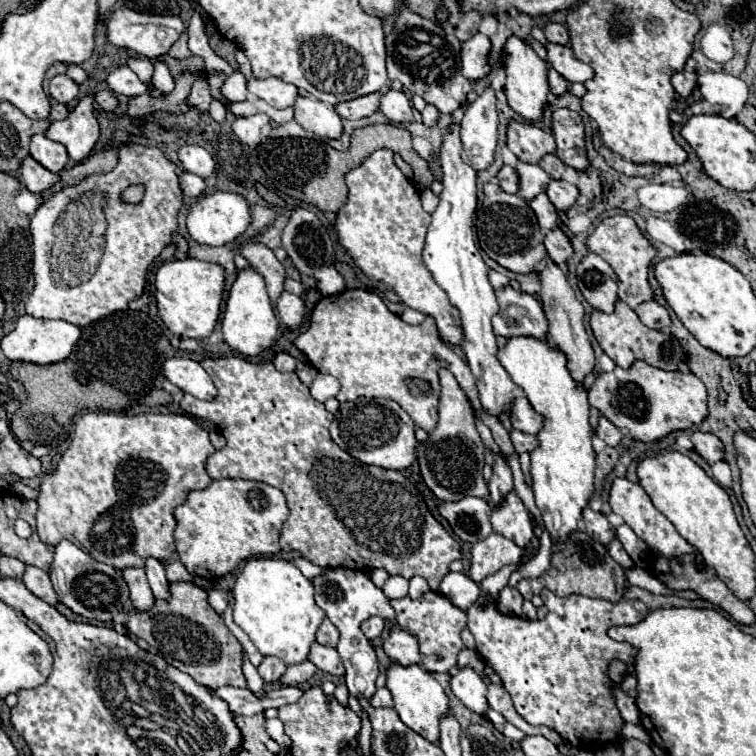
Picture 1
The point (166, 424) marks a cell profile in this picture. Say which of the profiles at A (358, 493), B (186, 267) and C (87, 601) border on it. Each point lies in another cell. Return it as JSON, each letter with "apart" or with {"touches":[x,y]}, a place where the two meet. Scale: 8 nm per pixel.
{"A":{"touches":[205,466]},"B":"apart","C":{"touches":[88,553]}}

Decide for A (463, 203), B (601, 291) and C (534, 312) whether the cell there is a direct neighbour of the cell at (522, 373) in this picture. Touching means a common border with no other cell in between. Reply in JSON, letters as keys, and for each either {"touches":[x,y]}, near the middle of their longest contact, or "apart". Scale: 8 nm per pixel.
{"A":{"touches":[506,370]},"B":"apart","C":{"touches":[527,336]}}

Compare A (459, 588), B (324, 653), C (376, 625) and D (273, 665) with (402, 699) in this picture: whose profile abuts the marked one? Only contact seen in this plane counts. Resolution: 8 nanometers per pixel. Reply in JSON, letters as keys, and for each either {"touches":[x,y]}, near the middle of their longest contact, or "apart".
{"A":"apart","B":"apart","C":"apart","D":"apart"}

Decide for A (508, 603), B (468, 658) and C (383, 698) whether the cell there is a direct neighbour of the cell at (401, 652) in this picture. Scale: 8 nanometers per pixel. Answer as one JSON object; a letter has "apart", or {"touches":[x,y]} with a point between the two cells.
{"A":"apart","B":"apart","C":"apart"}

